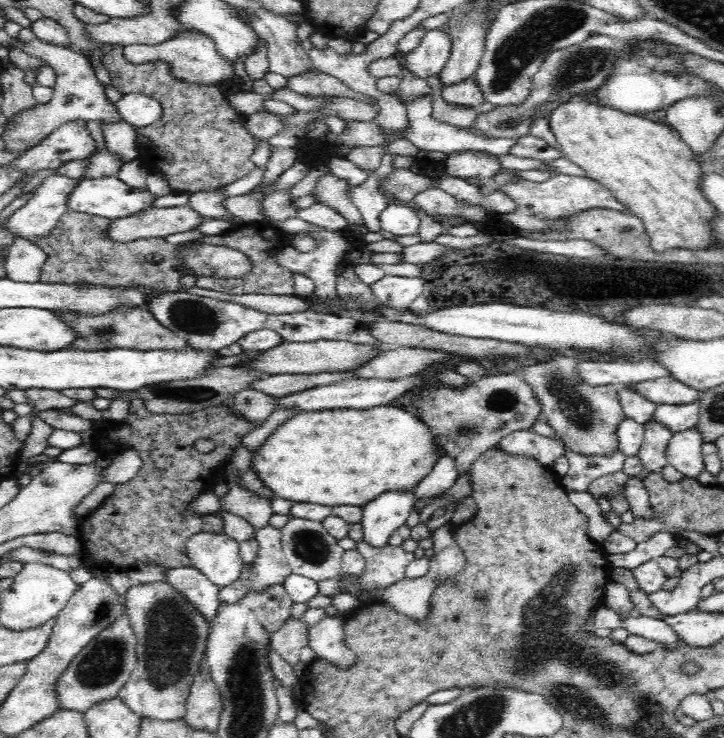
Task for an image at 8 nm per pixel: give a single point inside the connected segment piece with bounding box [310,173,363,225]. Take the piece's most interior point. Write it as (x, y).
(330, 189)

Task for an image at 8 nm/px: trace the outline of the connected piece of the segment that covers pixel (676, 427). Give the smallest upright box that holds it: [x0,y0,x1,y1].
[653,401,700,434]

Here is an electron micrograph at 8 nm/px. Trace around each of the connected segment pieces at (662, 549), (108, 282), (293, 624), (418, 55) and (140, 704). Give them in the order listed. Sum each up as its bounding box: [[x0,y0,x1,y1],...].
[[607,532,678,570],[36,209,252,291],[270,619,309,665],[405,28,451,78],[119,580,209,720]]

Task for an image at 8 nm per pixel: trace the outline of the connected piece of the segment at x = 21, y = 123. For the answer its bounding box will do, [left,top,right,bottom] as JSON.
[2,38,123,151]

